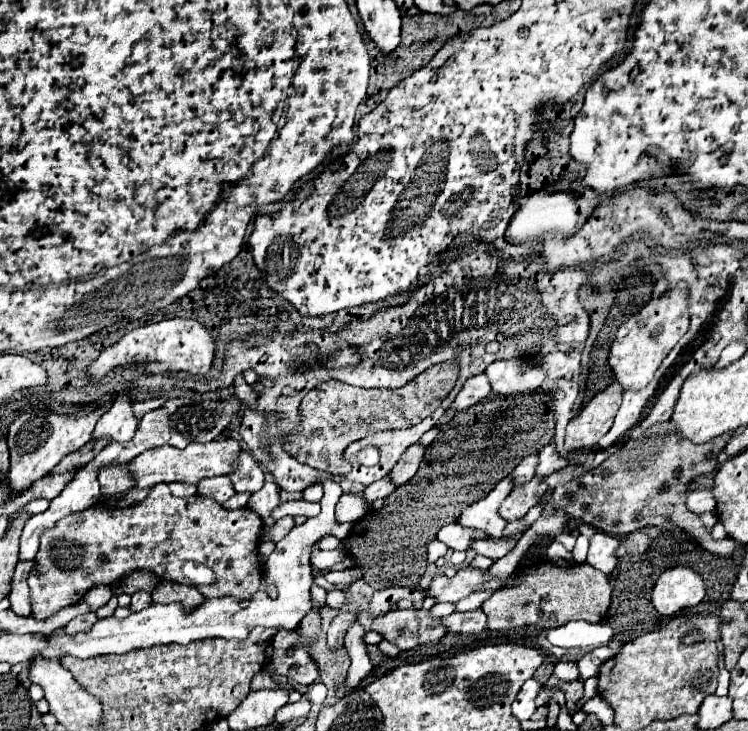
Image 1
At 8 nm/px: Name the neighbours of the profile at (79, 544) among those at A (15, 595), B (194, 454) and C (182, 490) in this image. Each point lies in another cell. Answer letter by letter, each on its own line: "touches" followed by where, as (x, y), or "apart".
A: touches (28, 588)
B: touches (159, 482)
C: touches (177, 495)

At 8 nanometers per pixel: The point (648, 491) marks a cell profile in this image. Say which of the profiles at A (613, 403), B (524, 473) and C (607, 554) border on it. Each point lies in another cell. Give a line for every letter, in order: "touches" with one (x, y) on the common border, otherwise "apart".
A: apart
B: apart
C: touches (609, 533)

